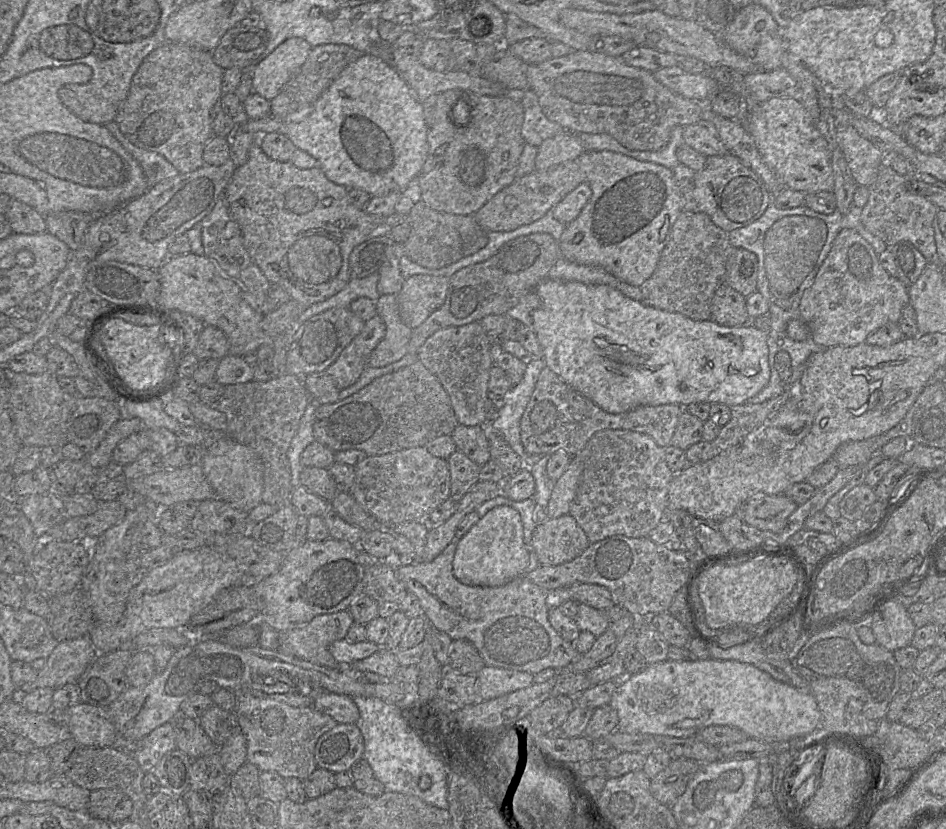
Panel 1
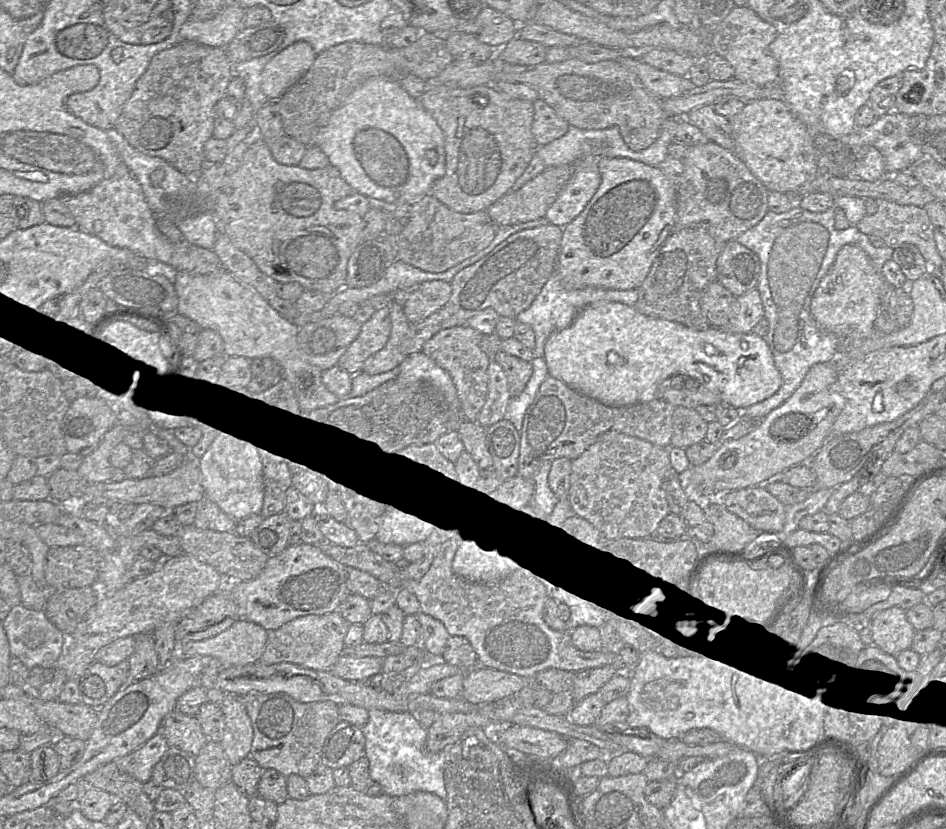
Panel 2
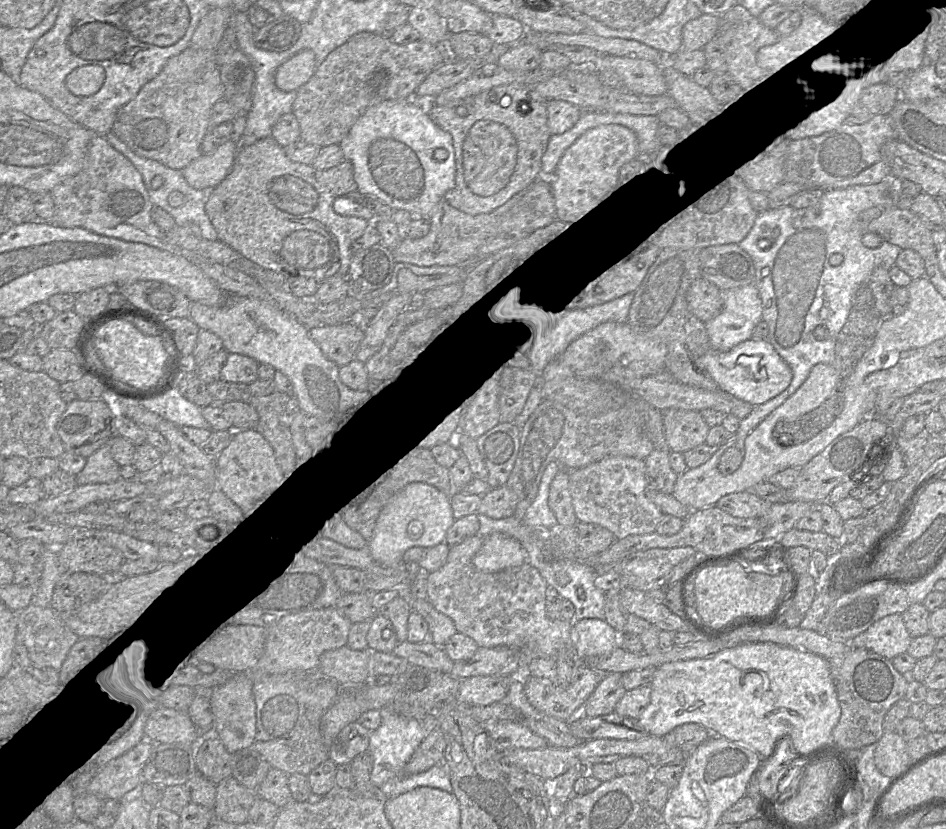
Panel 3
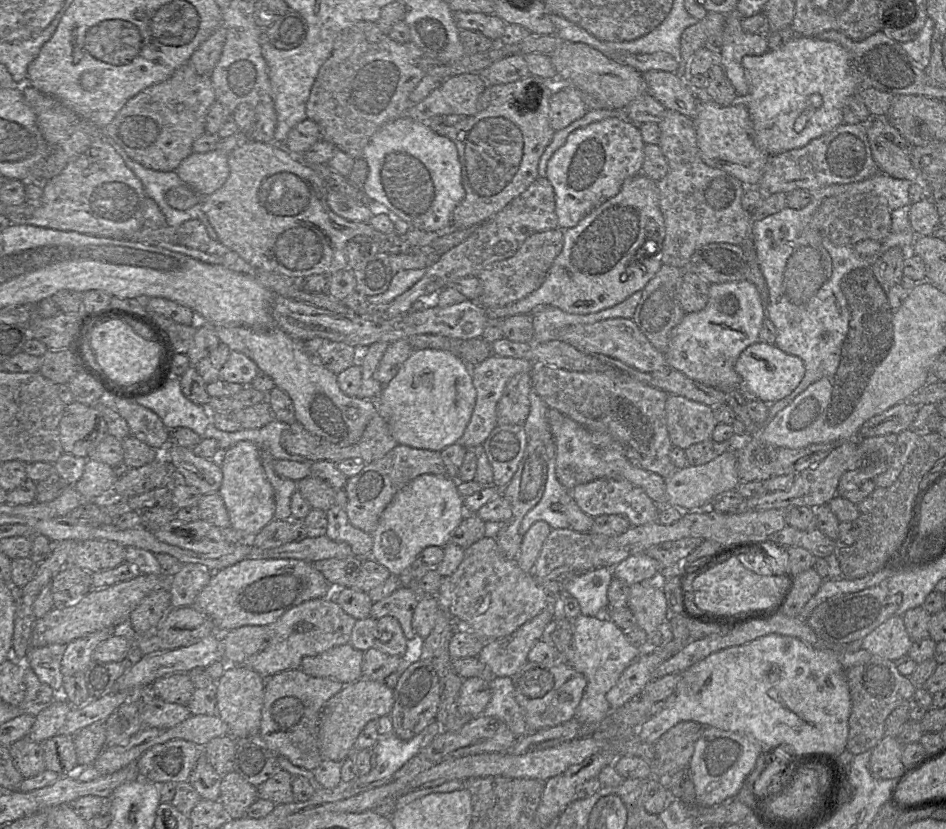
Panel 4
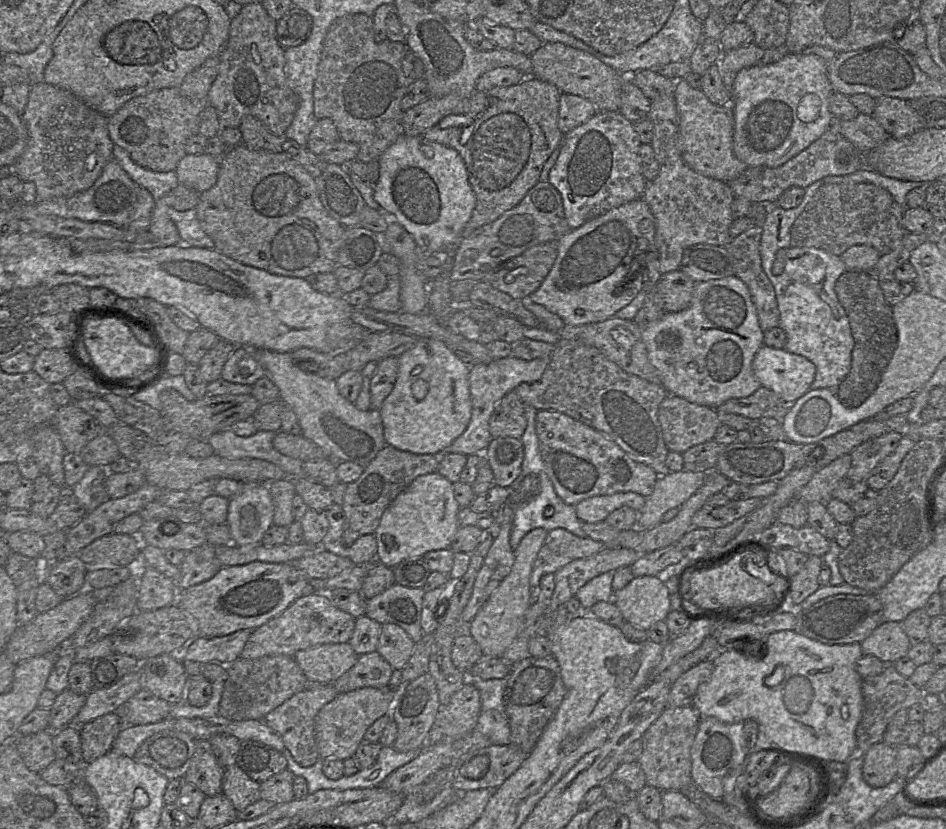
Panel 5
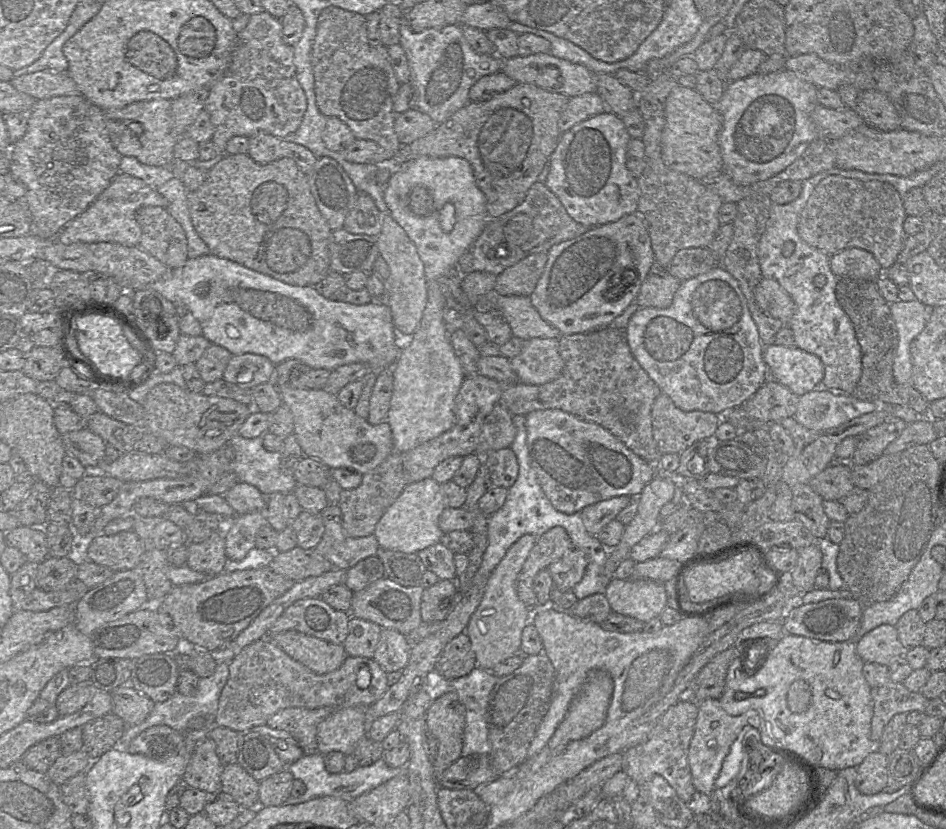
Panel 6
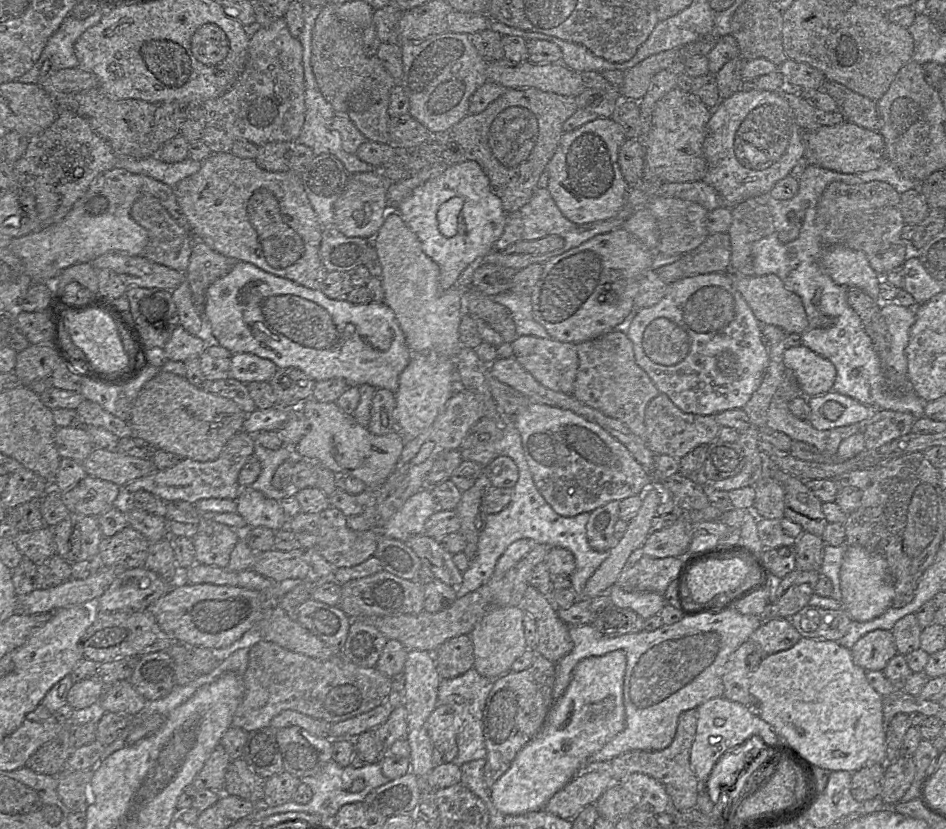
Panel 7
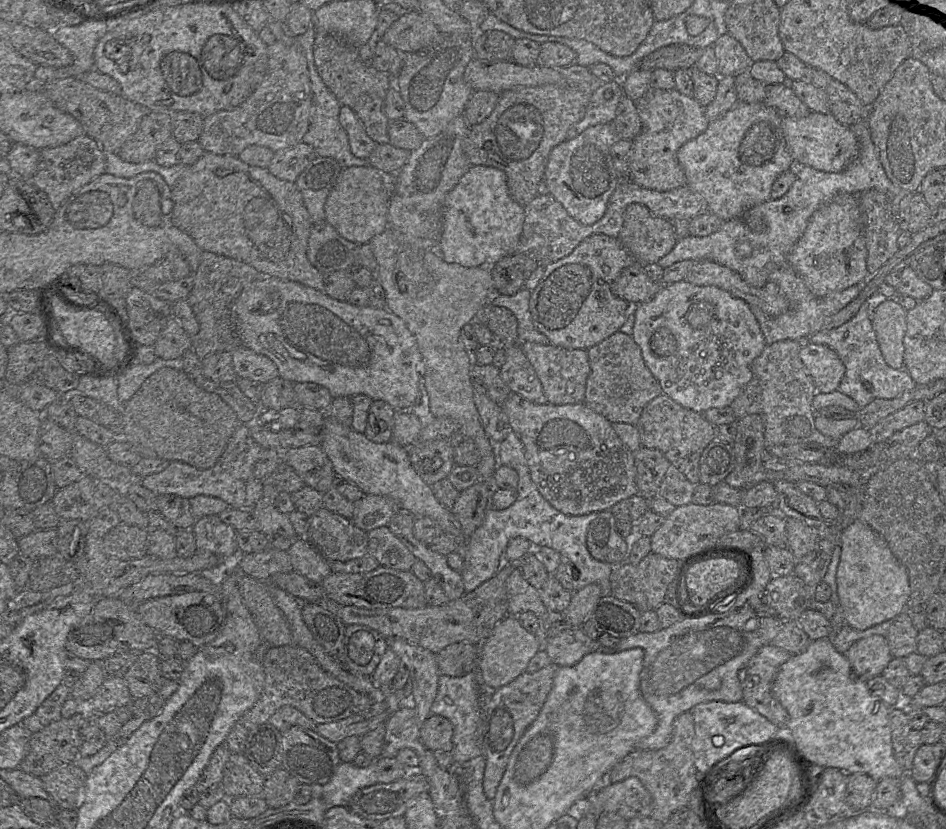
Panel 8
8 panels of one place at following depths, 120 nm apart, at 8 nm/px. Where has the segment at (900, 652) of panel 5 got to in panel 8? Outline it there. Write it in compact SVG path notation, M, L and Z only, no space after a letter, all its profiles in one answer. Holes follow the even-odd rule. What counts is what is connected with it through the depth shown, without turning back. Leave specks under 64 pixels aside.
M872 635L856 641L845 656L854 674L865 681L881 675L893 658L887 639L882 635Z

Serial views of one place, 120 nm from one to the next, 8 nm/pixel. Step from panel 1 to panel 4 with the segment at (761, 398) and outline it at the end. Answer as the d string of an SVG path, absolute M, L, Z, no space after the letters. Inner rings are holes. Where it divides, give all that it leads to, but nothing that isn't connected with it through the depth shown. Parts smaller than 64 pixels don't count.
M879 171L874 176L872 176L870 178L867 178L865 180L859 181L859 182L853 182L853 183L849 183L849 184L833 184L833 185L825 186L825 187L822 187L822 188L819 188L819 189L816 189L816 190L813 190L813 191L807 191L811 194L811 201L803 209L795 210L795 209L785 207L784 209L782 209L781 211L779 211L779 212L777 212L773 215L767 216L766 218L762 219L762 220L753 222L753 224L752 224L753 244L754 244L754 248L755 248L755 251L756 251L756 256L757 256L759 268L761 270L761 273L762 273L765 281L766 281L767 288L768 288L768 300L767 300L766 305L765 305L765 317L772 322L772 324L774 325L774 327L776 329L775 346L786 354L794 355L794 356L797 356L797 357L801 358L803 363L804 363L804 366L805 366L805 375L804 375L803 379L801 380L801 382L799 383L799 385L795 388L795 390L790 395L786 396L785 398L769 404L769 408L768 408L769 413L768 413L767 422L769 422L771 419L773 419L779 411L781 411L786 406L788 406L800 393L802 393L804 390L806 390L808 388L808 386L810 386L811 384L820 380L823 377L832 378L835 375L835 373L838 369L839 363L840 363L841 349L842 349L843 342L844 342L844 340L847 336L847 333L848 333L849 319L850 319L850 312L849 312L849 308L848 308L848 305L847 305L847 301L845 299L845 296L844 296L844 294L841 290L841 286L840 286L842 278L847 273L851 272L852 270L855 270L855 269L858 269L858 268L871 268L871 266L877 260L877 258L883 252L885 252L886 250L888 250L890 248L900 247L900 248L902 248L902 249L904 249L908 252L911 251L911 247L912 247L912 244L913 244L913 242L916 238L916 234L911 228L911 225L910 225L910 222L909 222L909 213L905 213L904 211L893 211L893 210L899 209L903 206L906 206L908 204L911 204L910 199L909 199L909 187L910 187L910 185L911 185L911 182L909 180L893 178L893 177ZM860 193L873 194L873 195L879 196L881 198L884 198L886 200L887 206L891 210L891 218L892 218L891 231L888 234L888 236L882 241L879 253L877 255L874 255L874 256L862 256L862 255L860 255L859 253L856 252L856 250L854 249L853 246L838 246L838 245L835 245L829 239L827 239L825 236L823 236L818 231L816 231L816 230L814 230L813 228L810 227L810 221L812 219L812 216L813 216L814 212L816 211L816 209L818 208L820 203L825 198L834 197L834 196L838 196L838 195L841 195L841 194L854 195L854 194L860 194Z

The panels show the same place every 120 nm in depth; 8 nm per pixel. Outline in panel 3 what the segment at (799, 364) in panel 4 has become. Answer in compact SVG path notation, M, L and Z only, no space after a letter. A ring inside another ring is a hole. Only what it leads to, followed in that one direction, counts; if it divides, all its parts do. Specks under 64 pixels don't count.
M750 338L726 352L710 348L697 358L697 363L707 371L721 390L753 406L763 404L782 393L788 388L793 377L790 366L766 339Z

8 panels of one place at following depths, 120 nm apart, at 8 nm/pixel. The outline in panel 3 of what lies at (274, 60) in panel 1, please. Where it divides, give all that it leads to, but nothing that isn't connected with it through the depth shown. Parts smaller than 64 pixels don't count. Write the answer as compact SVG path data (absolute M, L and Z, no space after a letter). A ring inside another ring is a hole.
M304 49L282 63L275 71L275 85L290 92L305 84L315 72L315 54Z

